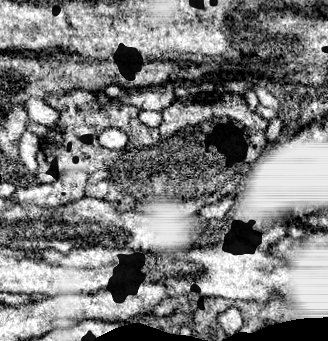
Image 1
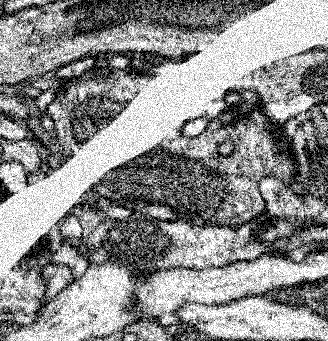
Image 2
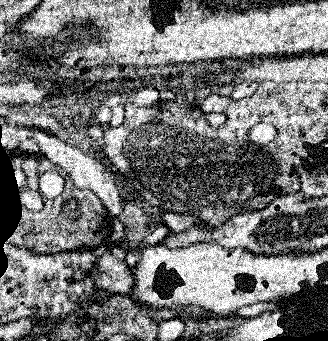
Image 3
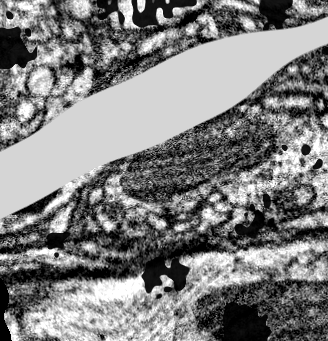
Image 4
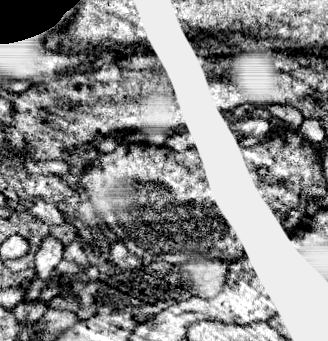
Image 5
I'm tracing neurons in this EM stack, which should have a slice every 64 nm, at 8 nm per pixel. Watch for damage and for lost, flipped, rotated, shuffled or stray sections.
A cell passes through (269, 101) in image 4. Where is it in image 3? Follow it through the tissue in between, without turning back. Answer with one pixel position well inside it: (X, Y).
(322, 184)

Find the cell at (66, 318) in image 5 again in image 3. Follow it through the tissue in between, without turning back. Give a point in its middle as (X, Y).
(112, 276)

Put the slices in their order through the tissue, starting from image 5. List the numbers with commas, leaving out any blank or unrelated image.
5, 2, 1, 3, 4

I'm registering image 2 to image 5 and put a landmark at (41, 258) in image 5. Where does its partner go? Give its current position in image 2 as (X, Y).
(4, 175)

